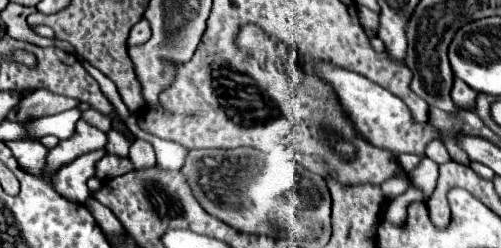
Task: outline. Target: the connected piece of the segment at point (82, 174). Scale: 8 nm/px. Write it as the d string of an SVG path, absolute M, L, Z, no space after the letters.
M94 150L94 152L88 152L88 154L80 156L80 158L76 158L70 164L60 166L50 176L52 188L58 190L70 202L84 204L90 198L90 190L88 190L88 184L86 182L96 174L96 164L106 154L108 154L106 150Z

